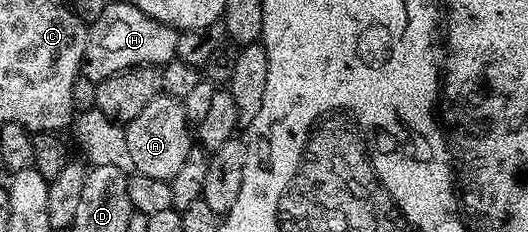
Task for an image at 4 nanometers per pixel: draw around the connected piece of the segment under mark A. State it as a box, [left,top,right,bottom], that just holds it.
[125,93,192,181]

